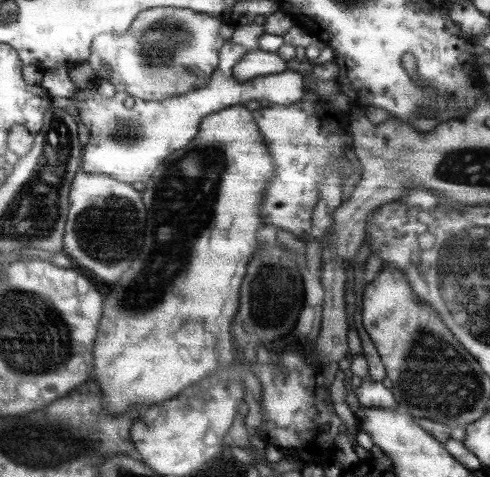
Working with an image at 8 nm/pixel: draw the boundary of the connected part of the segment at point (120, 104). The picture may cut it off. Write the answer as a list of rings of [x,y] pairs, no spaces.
[[[231,39],[221,49],[218,69],[207,86],[186,94],[171,96],[161,101],[142,100],[125,91],[116,91],[112,97],[101,95],[95,84],[81,89],[85,99],[79,105],[79,121],[89,129],[89,141],[82,146],[80,167],[92,174],[105,173],[123,183],[147,183],[171,153],[187,146],[198,135],[207,115],[231,107],[245,105],[248,101],[267,99],[271,104],[287,105],[303,101],[305,95],[303,75],[293,70],[273,75],[261,75],[244,82],[233,75],[233,66],[247,54],[245,46]]]

